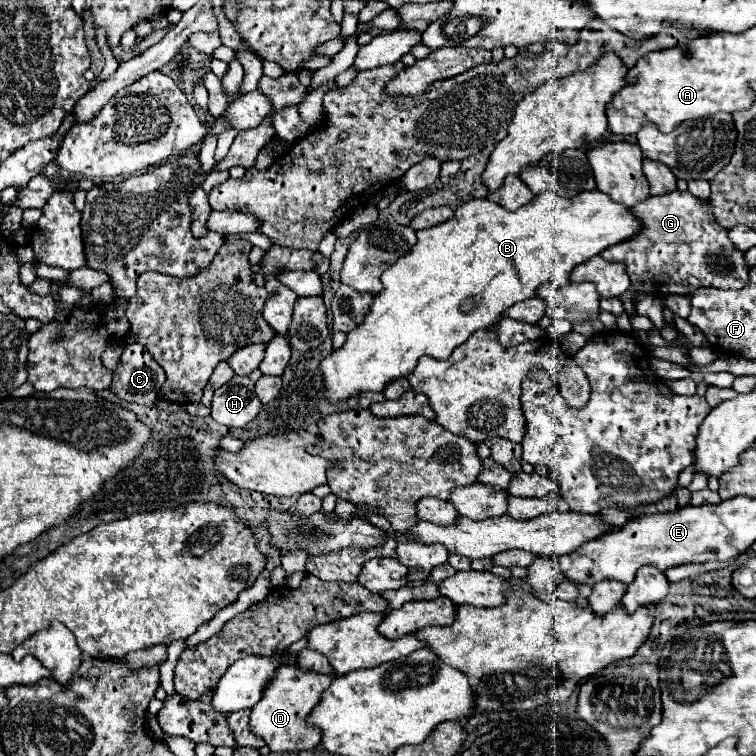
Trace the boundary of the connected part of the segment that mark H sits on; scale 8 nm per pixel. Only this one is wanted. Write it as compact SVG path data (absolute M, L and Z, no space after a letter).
M233 376L227 384L215 390L211 418L227 428L243 428L261 408L261 400L255 396L253 388L255 384L249 378Z

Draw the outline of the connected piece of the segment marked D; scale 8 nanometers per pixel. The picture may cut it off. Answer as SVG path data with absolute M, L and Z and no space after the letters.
M279 666L275 676L267 682L261 700L251 708L249 728L255 736L263 738L271 752L293 752L311 750L319 744L319 730L305 724L307 712L319 702L321 692L331 684L333 676L323 676L315 672L303 672L295 666Z

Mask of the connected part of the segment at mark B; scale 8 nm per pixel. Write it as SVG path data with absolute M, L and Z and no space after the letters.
M599 190L581 192L573 198L543 192L515 212L509 212L487 198L461 204L451 220L419 230L419 240L411 252L401 256L381 274L383 290L373 298L359 328L353 328L347 334L345 344L319 362L323 396L331 404L339 404L361 392L385 392L389 382L409 376L421 356L447 360L473 332L491 328L507 308L521 300L535 298L541 284L553 280L561 280L561 286L569 284L571 270L577 264L601 254L607 246L619 244L623 238L631 238L637 230L639 222L629 208L613 202Z

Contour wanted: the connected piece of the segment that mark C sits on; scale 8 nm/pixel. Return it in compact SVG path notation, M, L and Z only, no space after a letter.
M127 344L117 368L113 370L111 392L135 404L153 406L165 382L165 372L141 344Z

